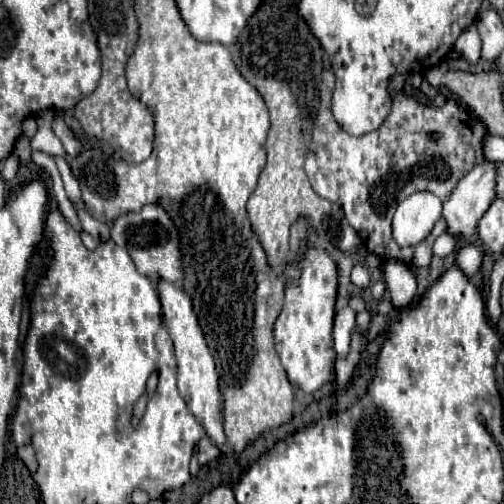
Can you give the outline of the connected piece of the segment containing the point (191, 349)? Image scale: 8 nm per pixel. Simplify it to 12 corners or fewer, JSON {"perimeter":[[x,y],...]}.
{"perimeter":[[157,281],[179,393],[213,445],[222,394],[191,299]]}

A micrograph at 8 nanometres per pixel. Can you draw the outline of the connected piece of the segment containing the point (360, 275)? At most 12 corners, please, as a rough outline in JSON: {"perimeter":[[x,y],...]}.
{"perimeter":[[355,265],[351,281],[359,289],[369,287],[369,271],[365,265]]}

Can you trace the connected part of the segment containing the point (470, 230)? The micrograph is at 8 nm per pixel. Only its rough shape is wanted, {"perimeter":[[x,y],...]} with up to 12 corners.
{"perimeter":[[491,161],[469,171],[443,203],[447,233],[463,239],[495,199]]}

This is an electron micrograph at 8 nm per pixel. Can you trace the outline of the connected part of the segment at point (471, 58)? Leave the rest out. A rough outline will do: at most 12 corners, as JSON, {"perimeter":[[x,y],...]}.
{"perimeter":[[469,25],[455,43],[455,49],[469,61],[481,57],[481,39]]}

